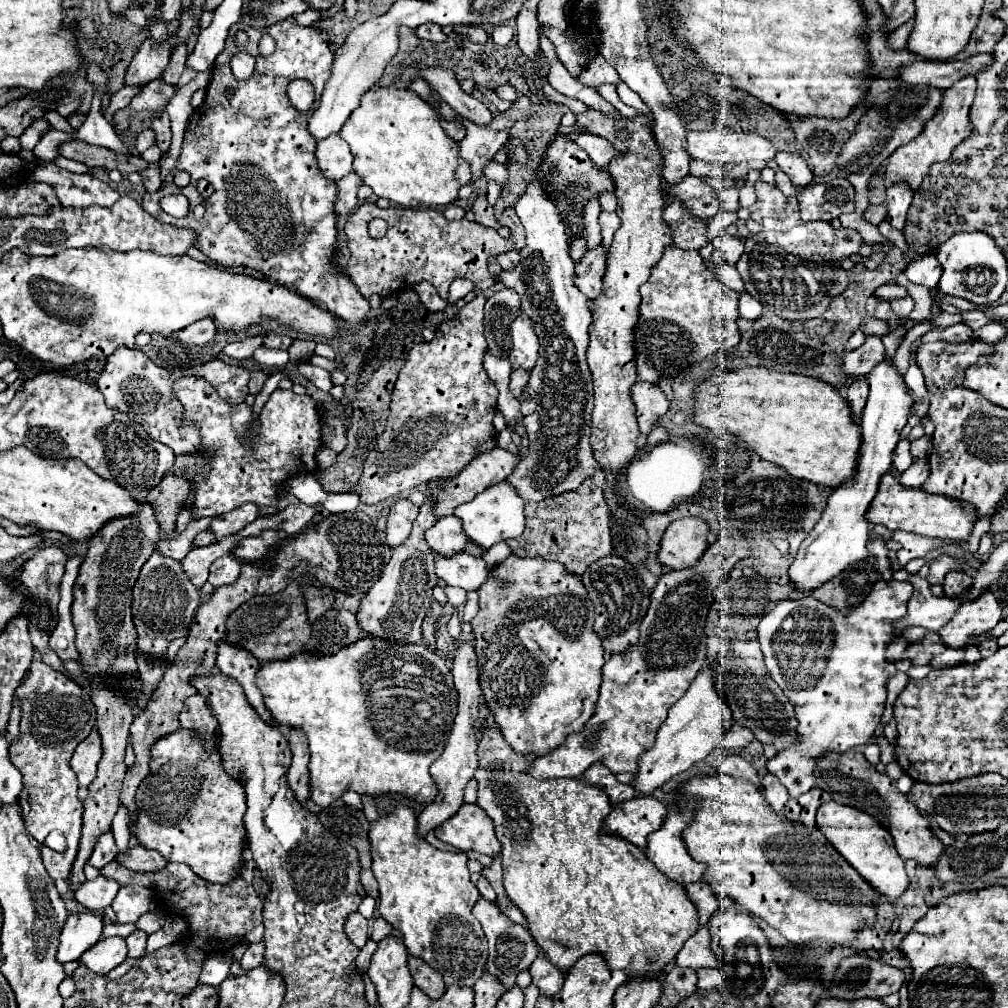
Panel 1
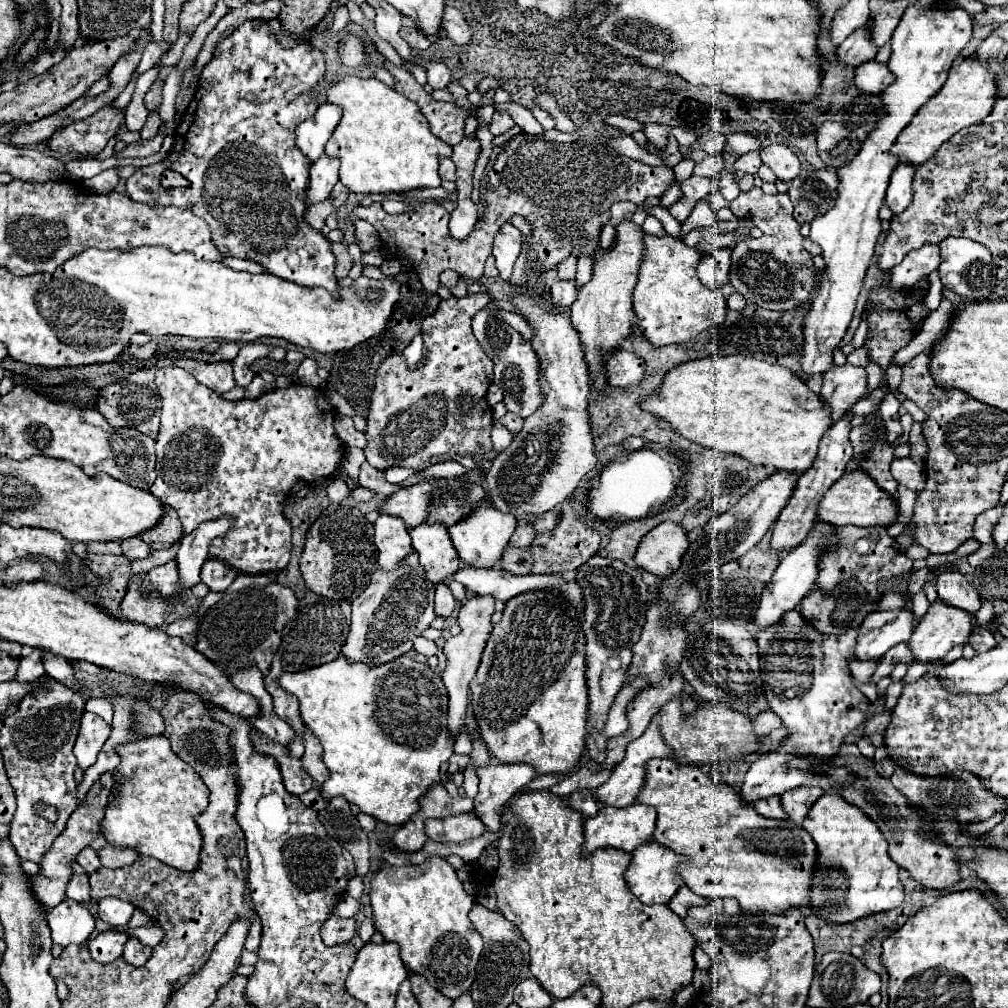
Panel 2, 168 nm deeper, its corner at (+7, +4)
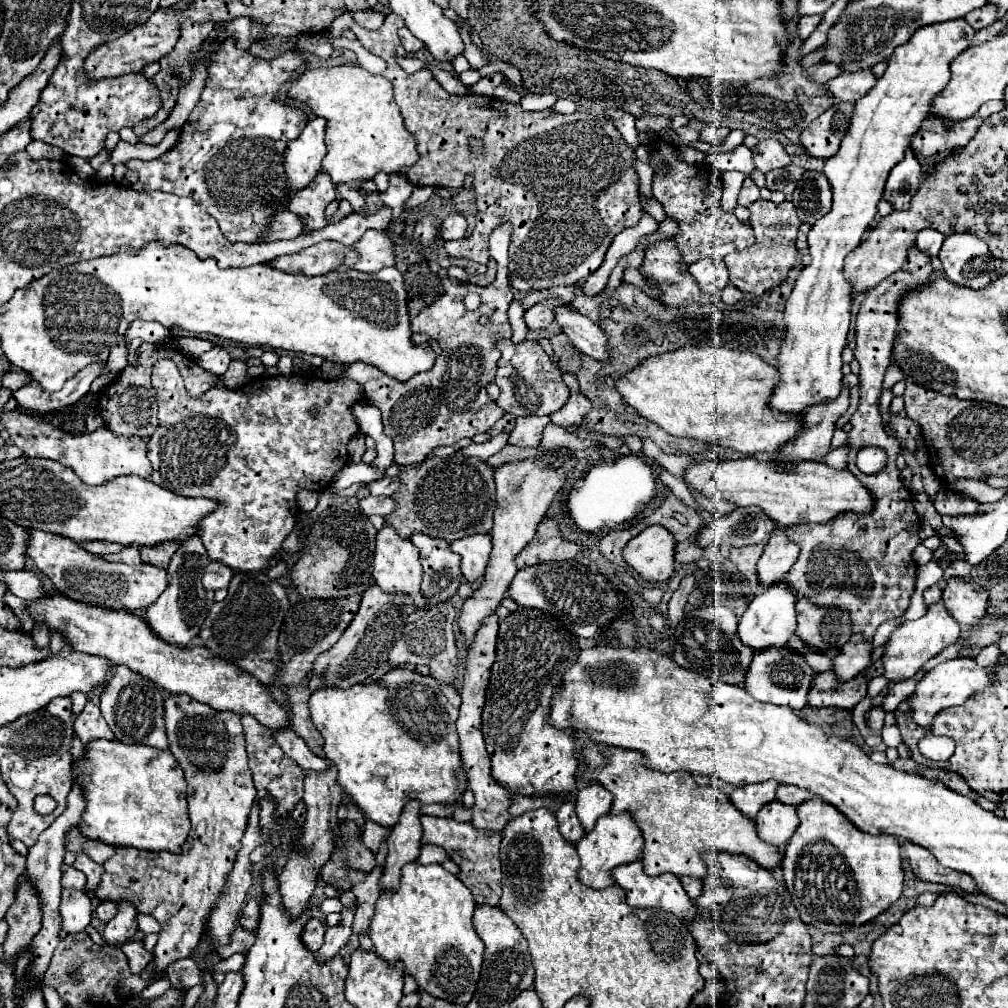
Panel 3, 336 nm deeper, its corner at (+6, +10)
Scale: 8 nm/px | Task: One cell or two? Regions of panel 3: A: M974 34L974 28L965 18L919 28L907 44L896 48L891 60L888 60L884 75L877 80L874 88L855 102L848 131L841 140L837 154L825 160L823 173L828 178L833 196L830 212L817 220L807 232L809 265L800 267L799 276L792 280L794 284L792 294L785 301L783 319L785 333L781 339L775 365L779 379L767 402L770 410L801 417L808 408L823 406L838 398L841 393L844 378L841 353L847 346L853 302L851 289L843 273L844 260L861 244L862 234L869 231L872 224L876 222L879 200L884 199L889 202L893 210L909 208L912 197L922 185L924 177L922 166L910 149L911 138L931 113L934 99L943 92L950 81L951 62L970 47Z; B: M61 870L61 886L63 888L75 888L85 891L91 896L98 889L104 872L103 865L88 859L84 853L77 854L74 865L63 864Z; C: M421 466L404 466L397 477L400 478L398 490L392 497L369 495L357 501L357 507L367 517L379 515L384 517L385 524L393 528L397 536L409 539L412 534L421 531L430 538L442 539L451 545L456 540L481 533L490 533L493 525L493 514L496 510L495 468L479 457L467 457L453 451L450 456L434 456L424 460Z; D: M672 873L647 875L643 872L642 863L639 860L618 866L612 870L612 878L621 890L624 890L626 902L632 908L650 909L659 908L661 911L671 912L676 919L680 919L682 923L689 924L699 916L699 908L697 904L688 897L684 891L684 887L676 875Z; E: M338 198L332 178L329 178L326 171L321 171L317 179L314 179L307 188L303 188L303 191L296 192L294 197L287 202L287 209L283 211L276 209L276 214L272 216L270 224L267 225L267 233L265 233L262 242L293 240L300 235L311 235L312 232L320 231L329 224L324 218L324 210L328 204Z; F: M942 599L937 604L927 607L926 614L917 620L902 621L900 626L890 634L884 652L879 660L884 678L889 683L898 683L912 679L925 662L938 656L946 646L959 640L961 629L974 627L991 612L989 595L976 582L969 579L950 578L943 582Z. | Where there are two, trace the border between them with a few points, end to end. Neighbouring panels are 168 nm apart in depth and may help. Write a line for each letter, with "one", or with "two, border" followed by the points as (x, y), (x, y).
A: two, border (909, 146), (904, 153), (904, 157), (889, 172), (883, 187), (883, 198)
B: two, border (73, 867), (79, 869), (84, 874), (85, 890)
C: two, border (391, 497), (390, 499), (395, 506), (390, 512), (382, 516)
D: one
E: two, border (287, 209), (300, 218), (303, 225), (303, 234)
F: two, border (941, 600), (951, 617), (961, 628)

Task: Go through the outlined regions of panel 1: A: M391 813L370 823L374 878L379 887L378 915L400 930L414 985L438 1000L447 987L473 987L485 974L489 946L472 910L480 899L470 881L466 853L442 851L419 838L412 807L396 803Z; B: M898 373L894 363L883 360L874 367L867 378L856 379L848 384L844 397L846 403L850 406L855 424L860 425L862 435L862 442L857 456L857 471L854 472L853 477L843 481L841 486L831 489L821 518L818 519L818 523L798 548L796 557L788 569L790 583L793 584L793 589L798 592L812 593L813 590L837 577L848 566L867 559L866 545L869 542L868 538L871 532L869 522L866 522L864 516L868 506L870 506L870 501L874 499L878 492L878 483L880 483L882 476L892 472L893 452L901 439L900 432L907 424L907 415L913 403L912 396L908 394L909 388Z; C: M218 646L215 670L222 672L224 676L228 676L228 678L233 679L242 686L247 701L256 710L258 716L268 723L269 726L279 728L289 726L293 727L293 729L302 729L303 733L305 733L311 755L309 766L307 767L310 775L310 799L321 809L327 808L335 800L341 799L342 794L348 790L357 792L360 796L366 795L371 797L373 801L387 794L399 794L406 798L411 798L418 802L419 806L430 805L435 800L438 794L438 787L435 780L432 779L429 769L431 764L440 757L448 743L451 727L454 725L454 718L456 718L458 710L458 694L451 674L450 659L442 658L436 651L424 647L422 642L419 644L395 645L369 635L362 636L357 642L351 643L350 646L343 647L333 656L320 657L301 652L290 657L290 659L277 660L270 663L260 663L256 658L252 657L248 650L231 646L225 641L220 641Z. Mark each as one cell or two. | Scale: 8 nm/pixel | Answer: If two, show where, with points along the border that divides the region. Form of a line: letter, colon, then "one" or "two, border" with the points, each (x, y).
A: two, border (408, 956), (420, 957), (441, 976), (447, 986)
B: two, border (867, 378), (868, 393), (865, 405), (862, 408), (859, 424)
C: two, border (263, 663), (256, 672), (255, 684), (263, 696), (265, 708), (279, 726)

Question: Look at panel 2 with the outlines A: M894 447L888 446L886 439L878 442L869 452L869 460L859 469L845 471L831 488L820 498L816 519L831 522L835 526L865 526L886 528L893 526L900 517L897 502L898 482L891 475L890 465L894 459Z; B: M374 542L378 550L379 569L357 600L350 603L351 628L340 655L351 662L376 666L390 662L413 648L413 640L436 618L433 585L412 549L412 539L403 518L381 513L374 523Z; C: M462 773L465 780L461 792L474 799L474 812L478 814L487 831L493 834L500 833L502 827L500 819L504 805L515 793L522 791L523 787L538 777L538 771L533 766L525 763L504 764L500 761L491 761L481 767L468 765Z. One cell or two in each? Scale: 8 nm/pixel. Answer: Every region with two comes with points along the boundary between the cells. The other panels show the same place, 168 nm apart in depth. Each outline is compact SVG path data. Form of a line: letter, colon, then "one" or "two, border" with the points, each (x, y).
A: two, border (861, 468), (878, 485), (895, 499)
B: two, border (412, 549), (391, 569), (380, 567)
C: two, border (476, 767), (477, 792), (474, 799)

